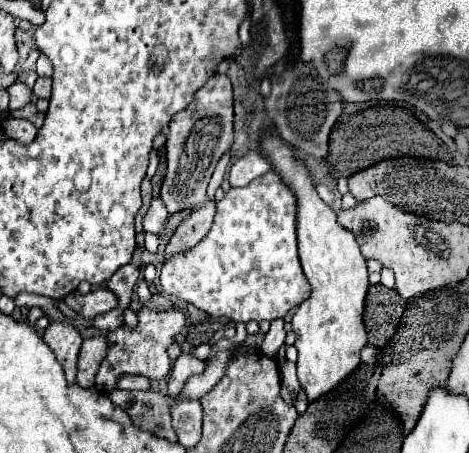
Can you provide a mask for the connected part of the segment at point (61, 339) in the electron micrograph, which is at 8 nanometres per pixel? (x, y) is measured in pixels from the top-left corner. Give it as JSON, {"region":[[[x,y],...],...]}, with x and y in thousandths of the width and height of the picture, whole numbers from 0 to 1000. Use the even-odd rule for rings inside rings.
{"region":[[[109,711],[92,737],[92,755],[113,773],[122,799],[130,799],[143,843],[160,848],[164,781],[177,755],[164,724],[139,711]]]}

